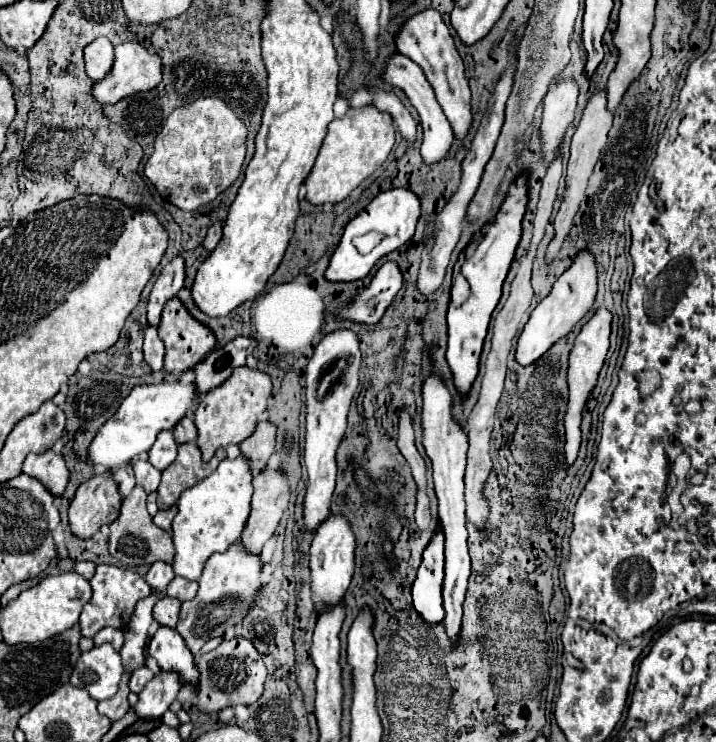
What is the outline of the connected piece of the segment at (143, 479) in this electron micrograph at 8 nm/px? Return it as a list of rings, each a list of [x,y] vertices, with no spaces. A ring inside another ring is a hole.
[[[147,459],[135,461],[133,471],[135,471],[135,477],[137,477],[137,485],[141,485],[147,493],[151,493],[151,491],[155,491],[159,487],[161,471],[153,469],[153,465],[149,465]]]

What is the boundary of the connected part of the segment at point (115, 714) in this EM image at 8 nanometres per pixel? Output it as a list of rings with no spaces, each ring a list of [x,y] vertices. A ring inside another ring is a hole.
[[[123,673],[123,679],[119,683],[119,691],[115,697],[111,699],[105,699],[105,701],[99,701],[99,711],[103,715],[107,715],[111,721],[119,721],[129,709],[129,701],[127,701],[127,695],[129,695],[129,687],[127,687],[127,673]]]

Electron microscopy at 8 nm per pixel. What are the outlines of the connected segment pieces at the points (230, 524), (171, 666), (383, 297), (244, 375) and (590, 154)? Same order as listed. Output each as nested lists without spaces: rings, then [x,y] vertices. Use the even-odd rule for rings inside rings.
[[[239,455],[235,459],[223,459],[215,473],[185,489],[177,501],[177,515],[173,519],[173,543],[175,543],[175,575],[197,581],[205,561],[217,553],[225,551],[229,545],[241,539],[241,529],[249,519],[253,497],[253,469],[249,457]]]
[[[161,625],[149,641],[149,655],[157,659],[163,671],[177,671],[181,675],[181,683],[191,683],[193,687],[197,685],[199,675],[193,655],[175,629],[165,629]]]
[[[395,261],[381,265],[369,287],[365,287],[353,303],[343,307],[339,313],[345,319],[375,325],[385,315],[387,307],[393,303],[395,295],[403,287],[403,271]]]
[[[239,367],[239,369],[233,369],[231,377],[223,385],[219,385],[207,395],[201,395],[199,409],[195,413],[195,425],[199,431],[197,445],[203,453],[203,461],[209,461],[219,447],[239,445],[249,435],[253,435],[259,415],[267,409],[271,389],[273,389],[271,377],[265,371]]]
[[[605,91],[603,93],[597,93],[589,99],[587,107],[583,109],[583,117],[575,129],[575,135],[573,135],[573,141],[571,141],[571,157],[569,157],[569,165],[567,165],[567,189],[563,193],[563,203],[561,203],[561,209],[553,221],[555,225],[555,237],[553,241],[549,243],[547,247],[547,255],[545,255],[545,261],[547,263],[553,263],[563,247],[563,243],[567,241],[569,233],[571,233],[571,227],[573,227],[573,217],[575,213],[579,211],[579,205],[585,197],[585,189],[587,189],[587,181],[595,169],[595,163],[599,161],[601,157],[601,149],[605,147],[605,141],[607,141],[607,133],[611,129],[611,121],[613,121],[613,115],[607,111],[607,99],[605,99]]]

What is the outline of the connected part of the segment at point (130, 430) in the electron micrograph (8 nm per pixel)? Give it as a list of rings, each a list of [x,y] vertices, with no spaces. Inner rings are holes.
[[[161,383],[161,385],[137,385],[125,397],[117,413],[105,421],[105,425],[93,437],[87,457],[89,465],[97,469],[111,471],[123,463],[131,463],[137,455],[147,453],[153,447],[153,441],[159,431],[173,429],[179,419],[185,417],[191,403],[197,401],[195,385],[181,385],[181,383]]]

